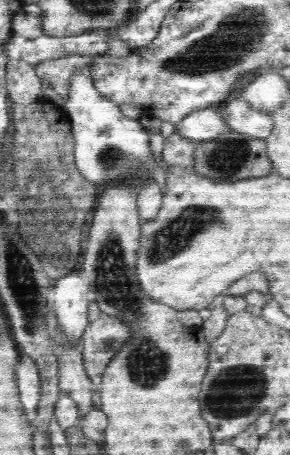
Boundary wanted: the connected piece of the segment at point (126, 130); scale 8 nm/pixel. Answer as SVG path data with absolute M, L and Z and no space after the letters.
M78 69L70 77L68 96L62 107L68 115L71 131L74 134L73 139L76 140L76 150L74 150L76 168L80 168L80 174L84 174L92 184L102 188L102 184L106 184L106 182L118 182L120 180L122 183L128 183L128 180L130 180L130 183L132 183L134 180L138 180L141 187L142 182L152 179L152 170L154 170L156 162L152 158L148 132L136 120L124 116L115 102L104 98L96 90L92 77L88 72Z

